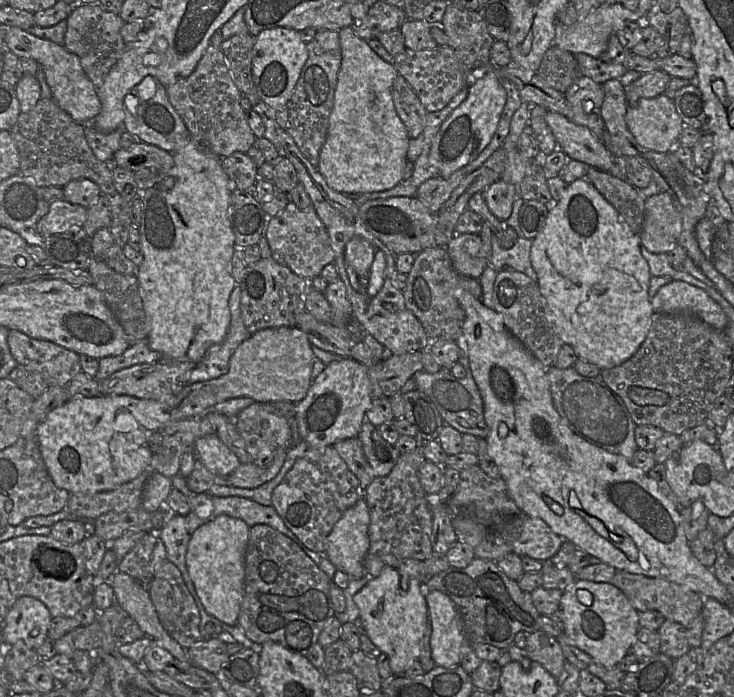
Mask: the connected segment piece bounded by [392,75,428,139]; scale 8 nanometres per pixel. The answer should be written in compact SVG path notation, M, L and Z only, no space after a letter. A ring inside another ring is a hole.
M398 75L392 86L392 96L395 110L406 126L410 139L418 137L425 129L428 111L417 93L404 77Z

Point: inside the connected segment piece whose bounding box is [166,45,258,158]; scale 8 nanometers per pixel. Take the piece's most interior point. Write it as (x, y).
(208, 101)

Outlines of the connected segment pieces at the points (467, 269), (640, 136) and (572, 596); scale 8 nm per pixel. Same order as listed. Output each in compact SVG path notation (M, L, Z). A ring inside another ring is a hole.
M455 234L445 248L453 268L460 275L478 279L488 266L478 234Z
M664 94L629 104L625 121L642 147L658 153L669 152L684 127L673 100Z
M576 580L562 593L560 609L563 613L563 633L570 639L571 643L588 654L596 663L612 669L617 668L617 664L631 652L631 648L636 641L639 630L638 611L632 606L629 599L616 586L610 583L592 582L587 580ZM585 589L593 595L593 603L585 606L579 602L577 591Z

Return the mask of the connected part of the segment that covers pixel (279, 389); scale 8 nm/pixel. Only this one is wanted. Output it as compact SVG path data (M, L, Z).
M296 327L262 329L244 340L231 356L229 370L219 378L187 385L189 391L228 391L259 403L303 400L312 383L316 356L308 336Z

